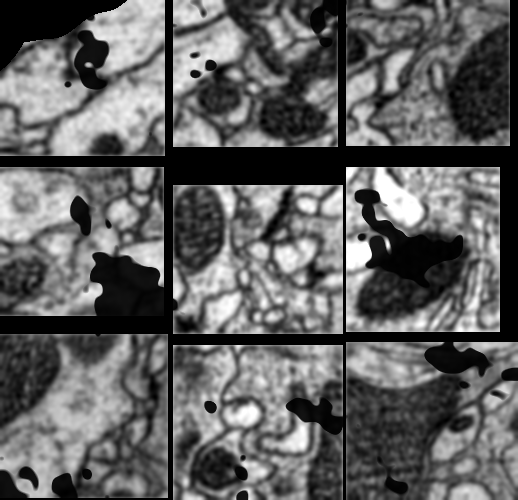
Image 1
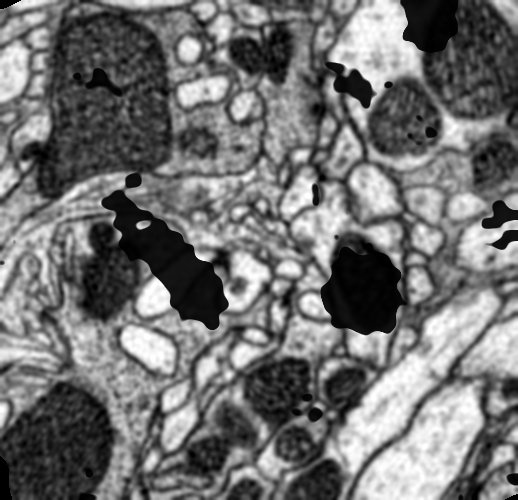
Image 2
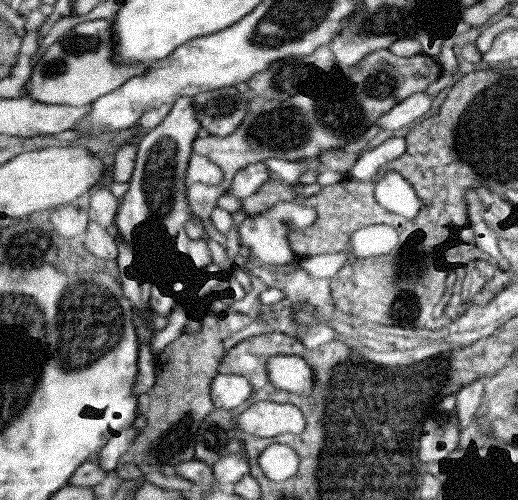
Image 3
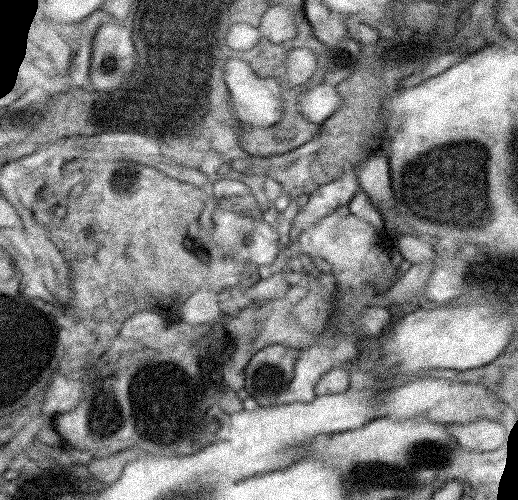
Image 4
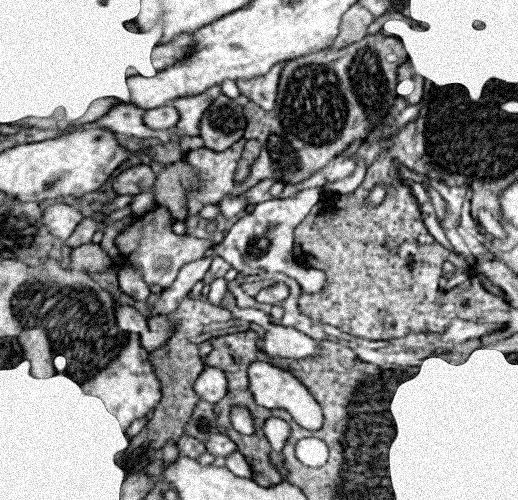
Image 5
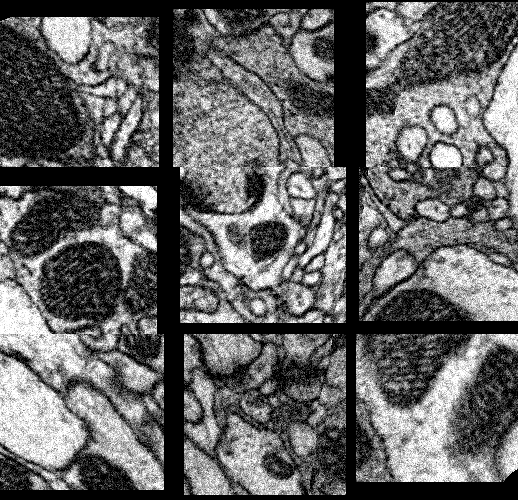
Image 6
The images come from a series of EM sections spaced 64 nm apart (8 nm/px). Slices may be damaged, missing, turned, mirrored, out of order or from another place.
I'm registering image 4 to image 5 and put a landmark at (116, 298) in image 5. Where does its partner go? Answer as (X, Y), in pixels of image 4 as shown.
(385, 206)

